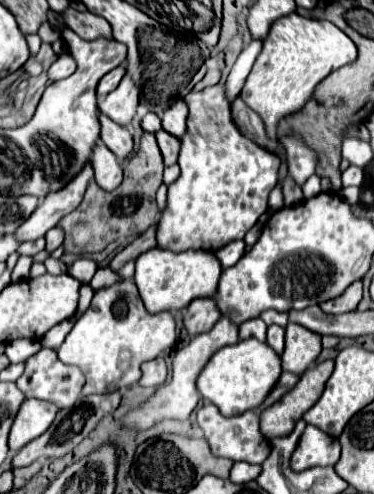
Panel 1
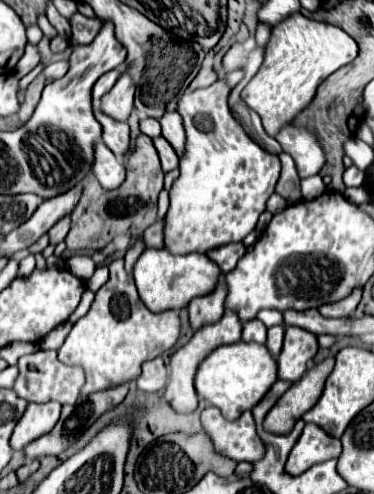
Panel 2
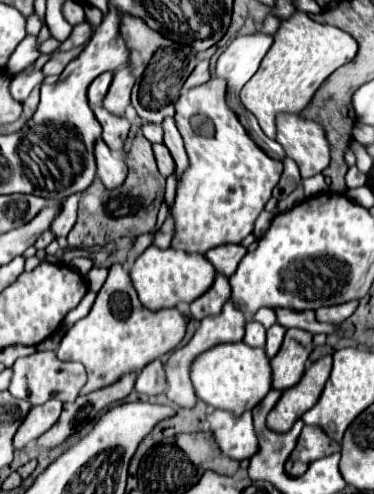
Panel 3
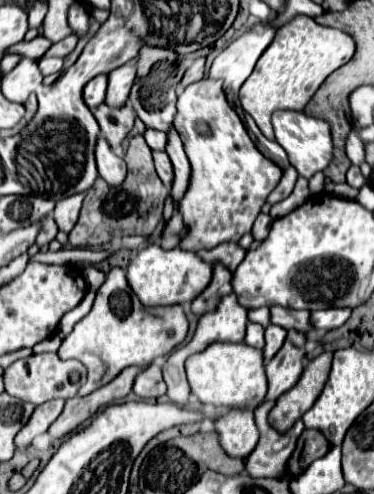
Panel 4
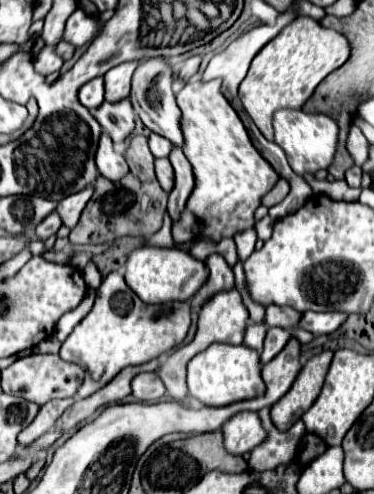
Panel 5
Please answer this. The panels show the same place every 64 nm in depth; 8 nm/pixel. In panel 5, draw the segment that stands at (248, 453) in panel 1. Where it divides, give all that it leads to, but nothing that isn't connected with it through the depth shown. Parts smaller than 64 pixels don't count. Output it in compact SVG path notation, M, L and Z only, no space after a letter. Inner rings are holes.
M238 412L222 426L224 446L230 454L246 454L264 441L266 431L260 426L256 412Z

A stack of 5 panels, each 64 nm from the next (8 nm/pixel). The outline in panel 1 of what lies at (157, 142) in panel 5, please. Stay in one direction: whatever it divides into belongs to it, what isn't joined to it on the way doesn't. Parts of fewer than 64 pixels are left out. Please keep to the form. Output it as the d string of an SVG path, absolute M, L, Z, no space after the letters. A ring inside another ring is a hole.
M148 112L148 114L142 118L142 128L144 128L146 132L156 134L156 132L162 128L162 120L160 120L160 116L158 116L158 114Z

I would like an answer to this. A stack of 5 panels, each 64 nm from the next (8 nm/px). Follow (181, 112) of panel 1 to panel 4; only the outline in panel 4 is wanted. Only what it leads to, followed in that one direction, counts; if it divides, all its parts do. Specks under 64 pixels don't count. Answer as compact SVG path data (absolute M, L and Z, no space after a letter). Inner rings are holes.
M174 128L168 130L166 150L168 150L168 156L174 164L174 182L172 182L170 194L178 202L182 198L182 194L186 192L186 186L188 186L188 180L190 180L190 162L188 162L184 148L182 148L182 140L180 140L180 136Z

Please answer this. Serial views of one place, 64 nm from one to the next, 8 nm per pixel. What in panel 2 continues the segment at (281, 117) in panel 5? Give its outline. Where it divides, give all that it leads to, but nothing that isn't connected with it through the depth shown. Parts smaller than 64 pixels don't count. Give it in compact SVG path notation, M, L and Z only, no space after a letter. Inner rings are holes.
M284 126L276 140L282 144L282 150L294 158L300 178L320 172L324 164L324 152L320 152L320 144L316 144L316 136L312 136L312 132L300 132L300 128Z

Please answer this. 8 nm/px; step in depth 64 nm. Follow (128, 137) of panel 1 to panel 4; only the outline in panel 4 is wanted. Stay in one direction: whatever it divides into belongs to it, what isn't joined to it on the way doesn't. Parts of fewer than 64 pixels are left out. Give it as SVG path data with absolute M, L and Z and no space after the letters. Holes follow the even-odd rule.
M100 104L92 112L94 112L94 118L98 120L108 144L112 148L118 148L134 126L134 116L130 114L128 106L126 108L108 108L106 104Z

